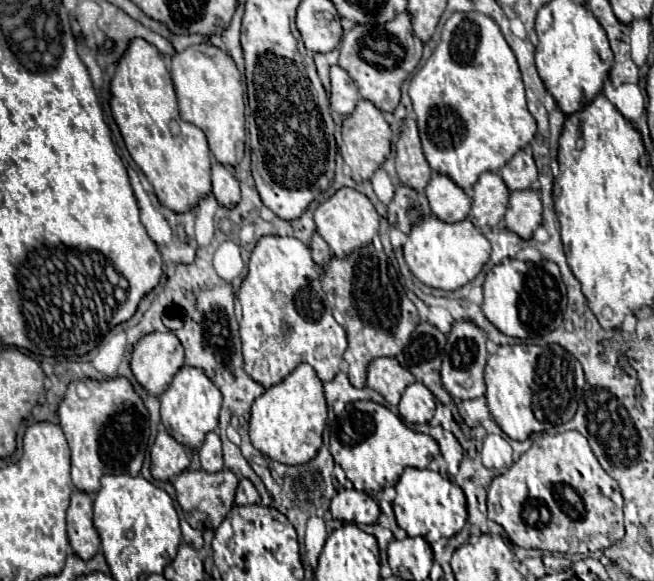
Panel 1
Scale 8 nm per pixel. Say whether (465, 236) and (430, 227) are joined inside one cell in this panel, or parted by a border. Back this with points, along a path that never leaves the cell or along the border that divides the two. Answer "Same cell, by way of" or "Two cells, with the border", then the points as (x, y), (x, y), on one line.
Same cell, by way of (442, 251)

